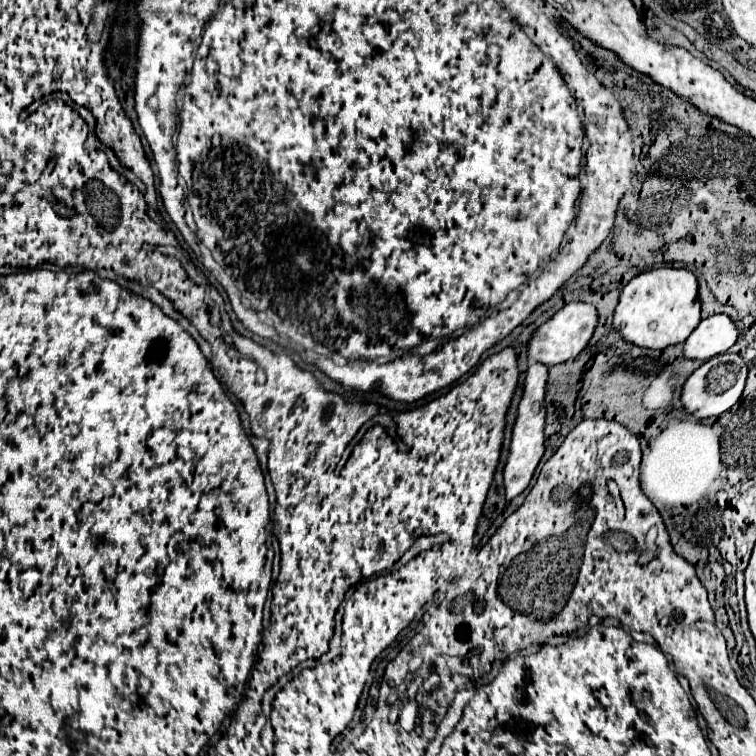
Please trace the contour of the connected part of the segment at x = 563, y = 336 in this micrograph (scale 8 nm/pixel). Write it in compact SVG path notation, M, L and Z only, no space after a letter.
M568 303L548 323L544 323L540 329L534 331L534 335L530 339L530 349L528 349L530 361L544 363L544 365L558 365L568 359L578 357L586 349L596 325L598 325L598 309L594 305Z

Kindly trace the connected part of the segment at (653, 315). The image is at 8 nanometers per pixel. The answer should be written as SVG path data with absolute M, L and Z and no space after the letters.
M652 269L636 275L622 291L614 313L614 327L622 337L638 347L666 349L684 343L702 321L702 303L698 299L698 279L688 269Z

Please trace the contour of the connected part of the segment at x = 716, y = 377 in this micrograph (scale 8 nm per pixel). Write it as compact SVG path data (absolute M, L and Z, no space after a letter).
M722 353L718 357L712 357L702 367L698 367L684 383L682 397L680 397L684 403L684 409L698 419L718 417L720 413L730 409L730 405L734 405L740 399L744 391L744 383L746 383L746 373L748 373L746 363L736 353Z

